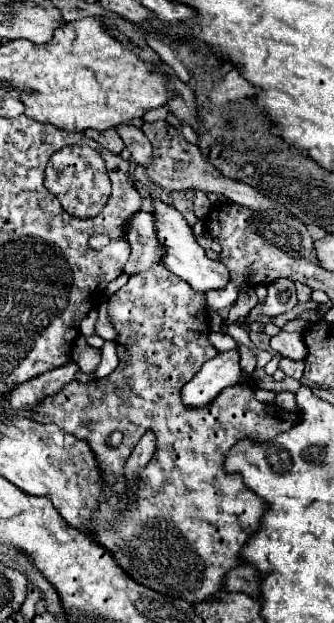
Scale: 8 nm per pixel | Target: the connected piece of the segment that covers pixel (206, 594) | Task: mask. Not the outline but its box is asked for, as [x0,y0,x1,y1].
[31,264,301,604]

